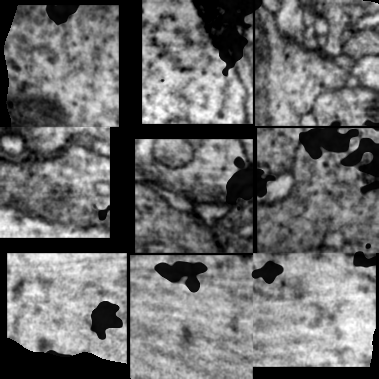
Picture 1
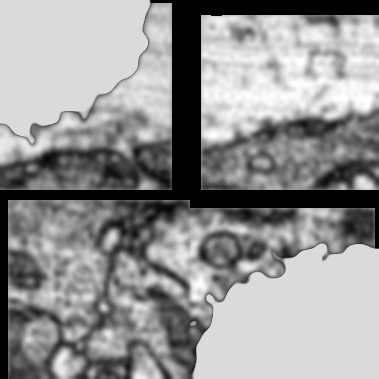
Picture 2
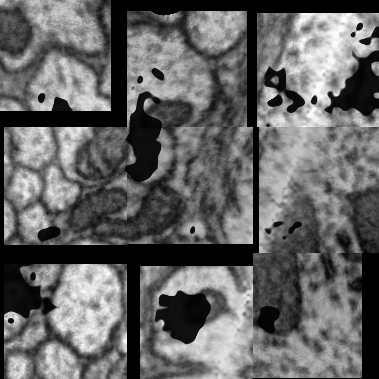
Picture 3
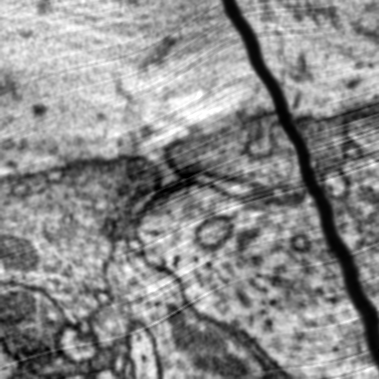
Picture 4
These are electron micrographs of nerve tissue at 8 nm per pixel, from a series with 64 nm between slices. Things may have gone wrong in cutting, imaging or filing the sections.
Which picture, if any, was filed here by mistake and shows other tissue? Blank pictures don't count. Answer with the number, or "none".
3

